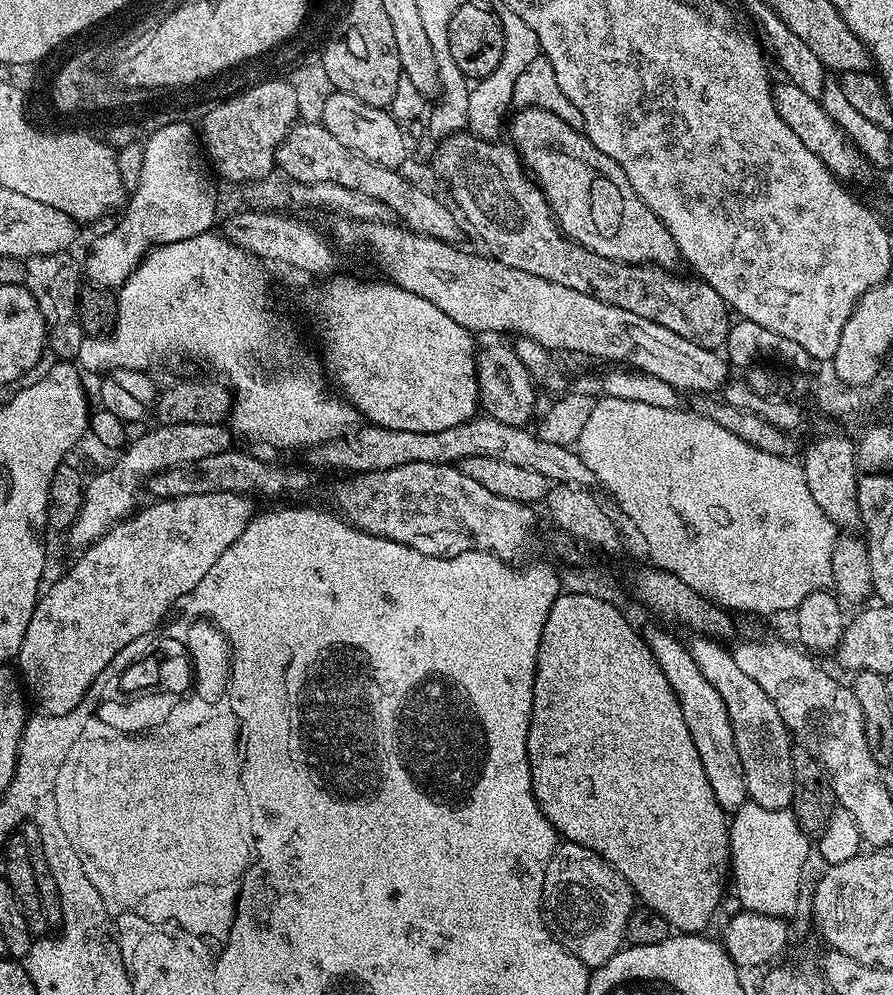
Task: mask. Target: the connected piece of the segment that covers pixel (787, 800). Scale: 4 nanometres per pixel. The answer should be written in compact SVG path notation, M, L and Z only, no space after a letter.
M693 635L687 641L694 662L698 662L698 670L706 674L710 684L722 694L726 702L726 712L730 714L730 730L734 730L734 742L738 746L738 758L742 758L742 774L746 774L748 800L758 806L766 806L766 810L779 812L791 809L794 798L794 770L792 769L792 749L794 737L782 722L782 714L778 714L778 706L734 662L731 651L723 643L708 636Z

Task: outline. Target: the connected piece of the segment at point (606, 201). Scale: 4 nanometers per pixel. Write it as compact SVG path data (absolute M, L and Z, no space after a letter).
M522 108L513 111L510 116L510 128L512 124L512 137L510 143L520 153L521 161L530 173L531 179L544 192L544 197L552 206L552 215L556 217L561 232L580 245L588 248L594 254L602 258L618 260L621 264L655 264L657 268L675 269L681 263L682 257L674 238L670 238L670 230L638 198L638 194L630 186L622 166L614 162L594 142L590 142L583 135L581 129L562 122L556 114L550 114L550 110L538 110L537 108Z

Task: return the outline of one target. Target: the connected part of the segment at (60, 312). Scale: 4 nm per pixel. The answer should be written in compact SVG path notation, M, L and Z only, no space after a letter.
M55 252L45 256L30 256L24 261L24 284L38 302L38 310L44 319L47 351L53 352L56 358L64 362L76 360L78 350L86 338L76 309L76 299L79 298L82 287L80 268L70 257L71 255Z

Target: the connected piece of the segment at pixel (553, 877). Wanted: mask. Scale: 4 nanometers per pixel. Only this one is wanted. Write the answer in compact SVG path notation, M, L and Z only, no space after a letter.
M561 843L550 858L544 875L542 915L557 942L590 970L601 968L625 947L626 922L637 907L636 893L594 850Z

